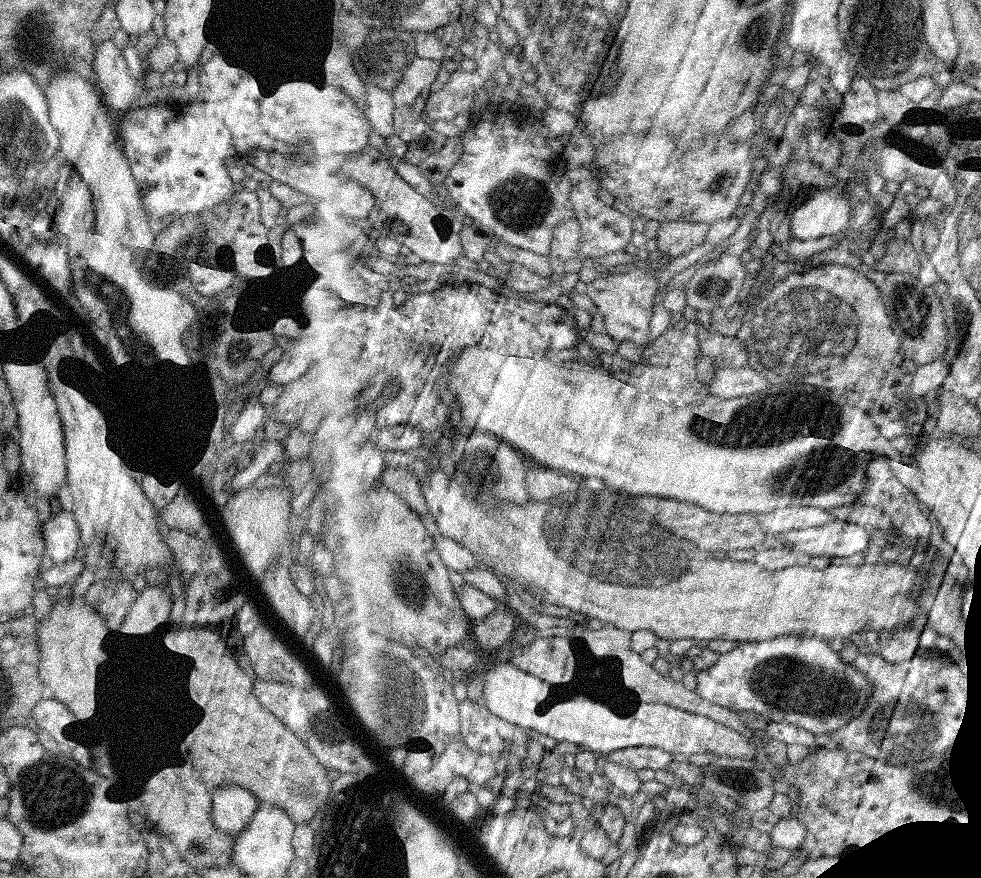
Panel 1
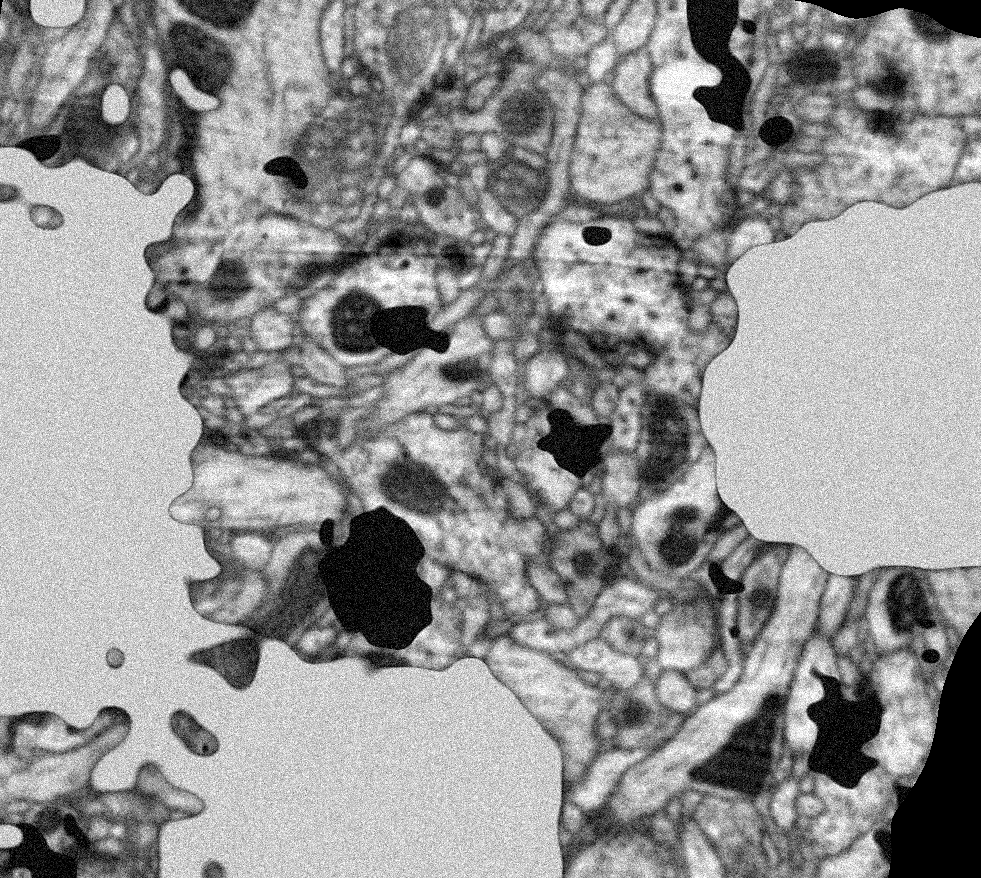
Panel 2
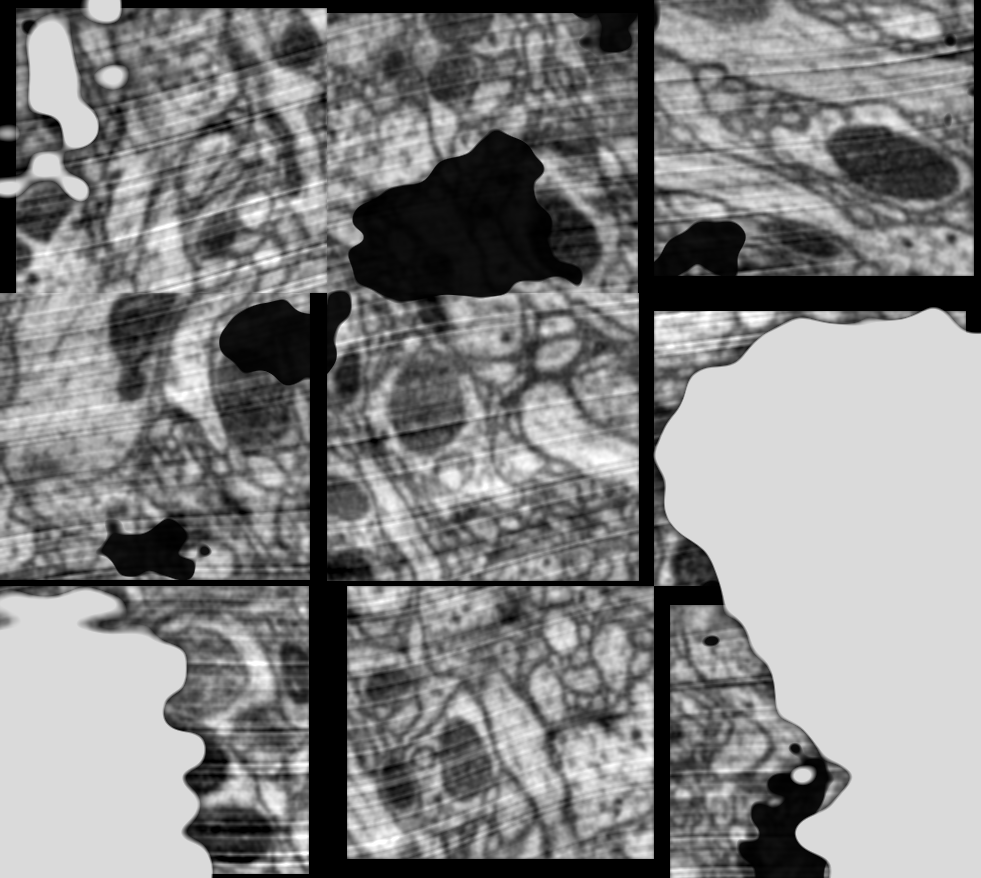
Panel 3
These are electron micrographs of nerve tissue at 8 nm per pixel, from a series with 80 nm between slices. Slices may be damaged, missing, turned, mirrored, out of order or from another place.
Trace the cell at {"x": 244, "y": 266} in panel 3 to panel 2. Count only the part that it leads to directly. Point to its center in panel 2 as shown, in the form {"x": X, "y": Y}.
{"x": 644, "y": 722}

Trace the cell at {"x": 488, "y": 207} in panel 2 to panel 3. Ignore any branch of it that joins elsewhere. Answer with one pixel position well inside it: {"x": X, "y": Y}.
{"x": 488, "y": 96}

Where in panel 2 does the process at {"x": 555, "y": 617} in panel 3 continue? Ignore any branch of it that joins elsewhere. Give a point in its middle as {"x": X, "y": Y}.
{"x": 752, "y": 238}

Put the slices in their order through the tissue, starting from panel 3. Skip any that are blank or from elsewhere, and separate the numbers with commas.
3, 1, 2

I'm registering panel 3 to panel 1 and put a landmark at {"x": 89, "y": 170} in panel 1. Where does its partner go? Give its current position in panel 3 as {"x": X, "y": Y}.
{"x": 528, "y": 786}

